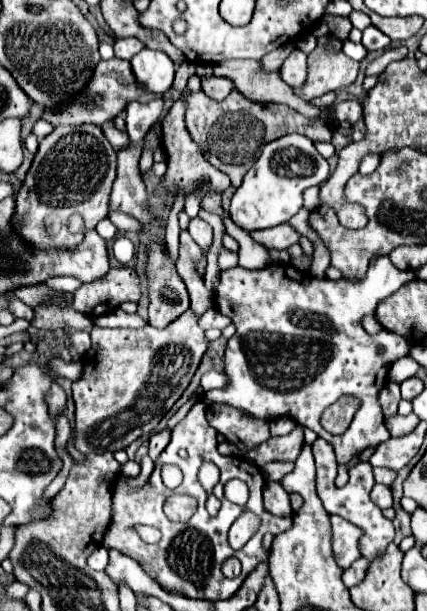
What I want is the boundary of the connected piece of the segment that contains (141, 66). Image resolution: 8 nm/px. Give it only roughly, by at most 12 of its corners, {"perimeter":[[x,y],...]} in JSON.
{"perimeter":[[143,49],[131,59],[139,85],[165,93],[175,65],[163,51]]}

